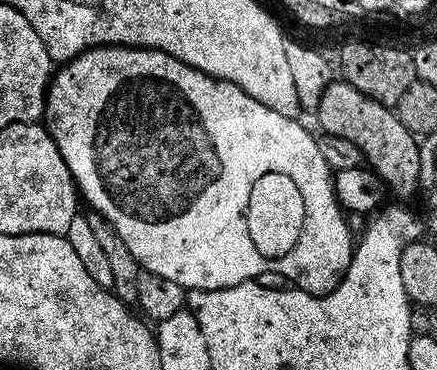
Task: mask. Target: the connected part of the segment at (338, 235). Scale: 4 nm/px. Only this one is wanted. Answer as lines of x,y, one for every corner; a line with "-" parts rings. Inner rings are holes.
100,46
97,50
88,50
81,57
74,58
72,62
66,63
60,70
63,71
60,74
58,71
54,75
51,89
47,92
47,112
45,118
49,123
51,135
55,137
55,143
61,152
61,156
65,156
65,164
75,178
75,184
79,187
82,201
86,205
88,202
91,205
90,209
94,213
105,216
105,220
109,220
109,224
113,224
117,236
121,236
121,240
125,240
129,252
133,252
133,256
139,261
140,266
143,267
146,273
165,276
165,280
173,280
173,284
181,284
188,292
193,290
228,290
246,282
266,279
263,278
266,274
280,274
281,277
288,278
291,281
288,283
292,287
302,288
307,294
316,296
332,294
343,283
343,277
349,272
349,268
351,267
351,257
355,254
357,242
350,232
349,224
347,223
348,215
345,213
343,205
339,203
338,196
335,195
333,171
329,168
329,164
325,164
325,156
321,156
319,138
316,135
311,135
302,126
302,121
290,118
289,116
281,116
281,112
273,112
273,108
265,108
265,104
253,100
253,96
249,96
241,88
237,88
228,82
221,82
217,78
210,78
205,72
201,72
197,68
193,68
189,64
185,64
181,60
177,60
160,50
131,50
127,46

